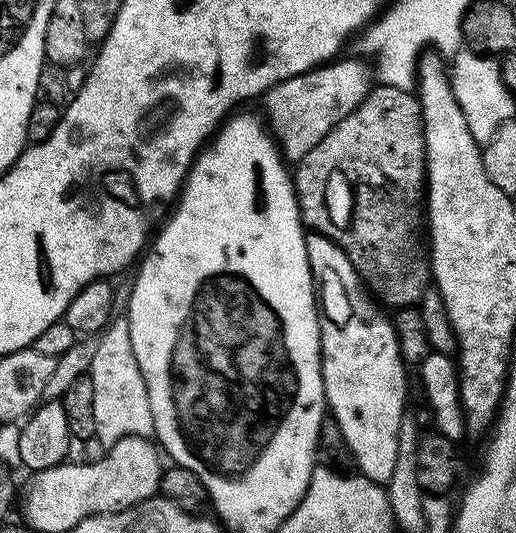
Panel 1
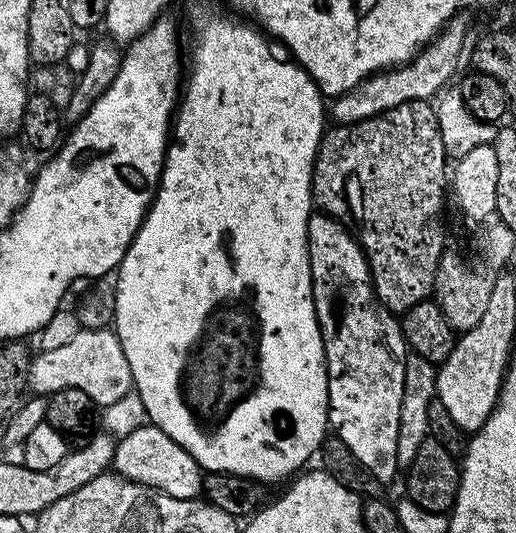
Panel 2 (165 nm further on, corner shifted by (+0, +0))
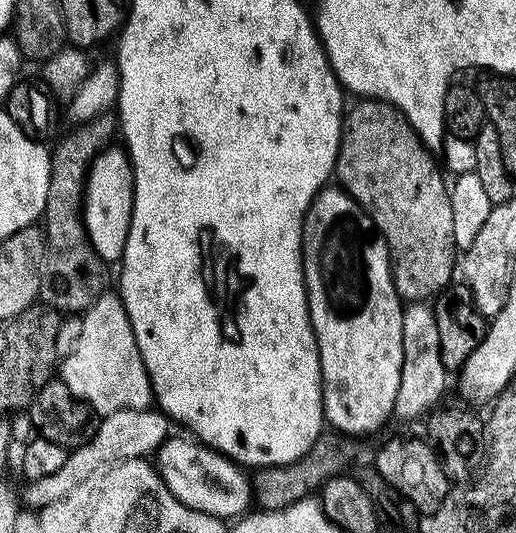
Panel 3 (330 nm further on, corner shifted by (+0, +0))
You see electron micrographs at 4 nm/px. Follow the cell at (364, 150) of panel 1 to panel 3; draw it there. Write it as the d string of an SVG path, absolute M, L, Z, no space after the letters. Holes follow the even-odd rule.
M360 98L355 101L356 105L347 109L344 117L344 126L340 134L340 149L336 155L336 166L334 176L339 187L343 188L348 195L354 198L354 202L360 209L368 215L372 220L372 227L380 234L385 246L388 248L388 258L392 261L392 281L396 287L396 293L404 302L428 302L440 295L445 288L453 283L452 271L457 271L458 268L458 249L454 242L454 210L452 209L452 198L450 195L449 185L444 184L442 177L436 173L436 168L432 165L432 160L429 153L426 151L420 139L416 136L416 131L410 126L410 122L402 113L394 107L393 104L388 104L384 100L369 100Z

